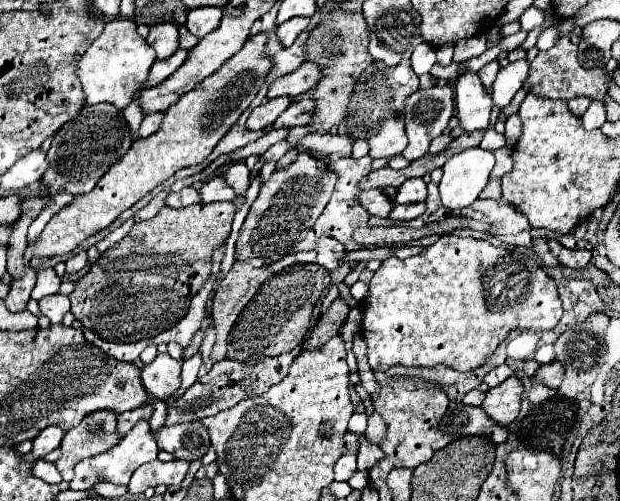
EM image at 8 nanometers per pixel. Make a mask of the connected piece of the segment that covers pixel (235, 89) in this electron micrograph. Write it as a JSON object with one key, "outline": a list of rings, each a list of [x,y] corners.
{"outline":[[[264,34],[254,36],[242,46],[238,54],[226,60],[218,72],[204,78],[194,90],[182,94],[178,102],[164,112],[164,120],[158,132],[136,140],[124,158],[120,158],[120,162],[116,162],[116,166],[112,166],[98,180],[92,192],[76,196],[70,204],[52,216],[40,238],[32,244],[34,258],[52,258],[56,254],[72,252],[80,242],[84,242],[84,238],[112,224],[120,212],[136,204],[144,194],[162,184],[176,170],[200,164],[230,130],[230,126],[240,118],[240,114],[250,106],[256,92],[260,90],[268,68],[272,66],[270,58],[264,56],[264,44]]]}

